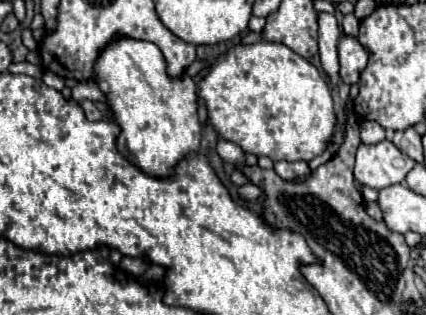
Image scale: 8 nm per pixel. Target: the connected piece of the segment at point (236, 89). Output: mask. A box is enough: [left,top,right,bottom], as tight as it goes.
[199,42,337,162]

